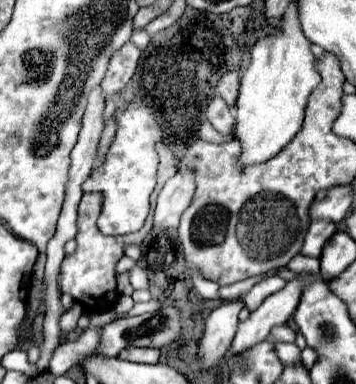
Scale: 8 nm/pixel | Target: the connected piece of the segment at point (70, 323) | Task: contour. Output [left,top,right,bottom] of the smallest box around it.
[59,303,85,333]

